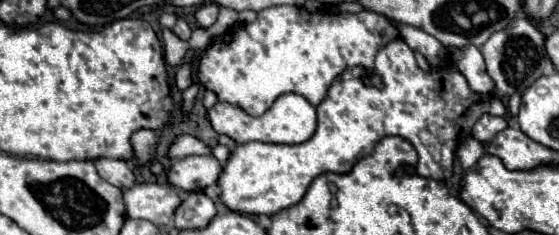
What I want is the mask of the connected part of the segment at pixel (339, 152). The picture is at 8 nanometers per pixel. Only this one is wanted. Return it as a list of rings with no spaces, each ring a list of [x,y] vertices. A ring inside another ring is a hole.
[[[400,37],[378,49],[372,71],[382,79],[382,87],[364,83],[368,73],[364,67],[344,69],[340,77],[336,77],[328,95],[316,107],[318,129],[308,141],[298,145],[250,141],[234,147],[218,179],[218,187],[222,189],[220,201],[230,211],[246,215],[274,215],[296,205],[318,175],[350,173],[354,165],[368,157],[374,151],[374,145],[386,135],[406,137],[406,141],[414,145],[420,157],[422,177],[448,183],[454,169],[454,153],[458,145],[472,135],[474,123],[486,113],[496,117],[504,117],[508,113],[500,97],[474,93],[468,87],[466,77],[454,69],[454,65],[444,67],[444,73],[442,69],[422,71],[416,65],[414,51]],[[424,129],[440,143],[440,161],[434,161],[430,149],[420,141],[418,133]]]

